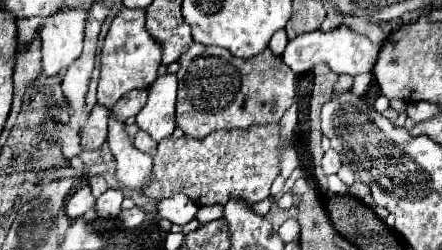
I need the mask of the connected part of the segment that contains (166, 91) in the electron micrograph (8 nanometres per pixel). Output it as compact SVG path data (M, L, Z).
M163 74L147 90L147 102L135 116L137 126L145 130L155 142L169 138L175 130L175 100L177 78L175 74Z

